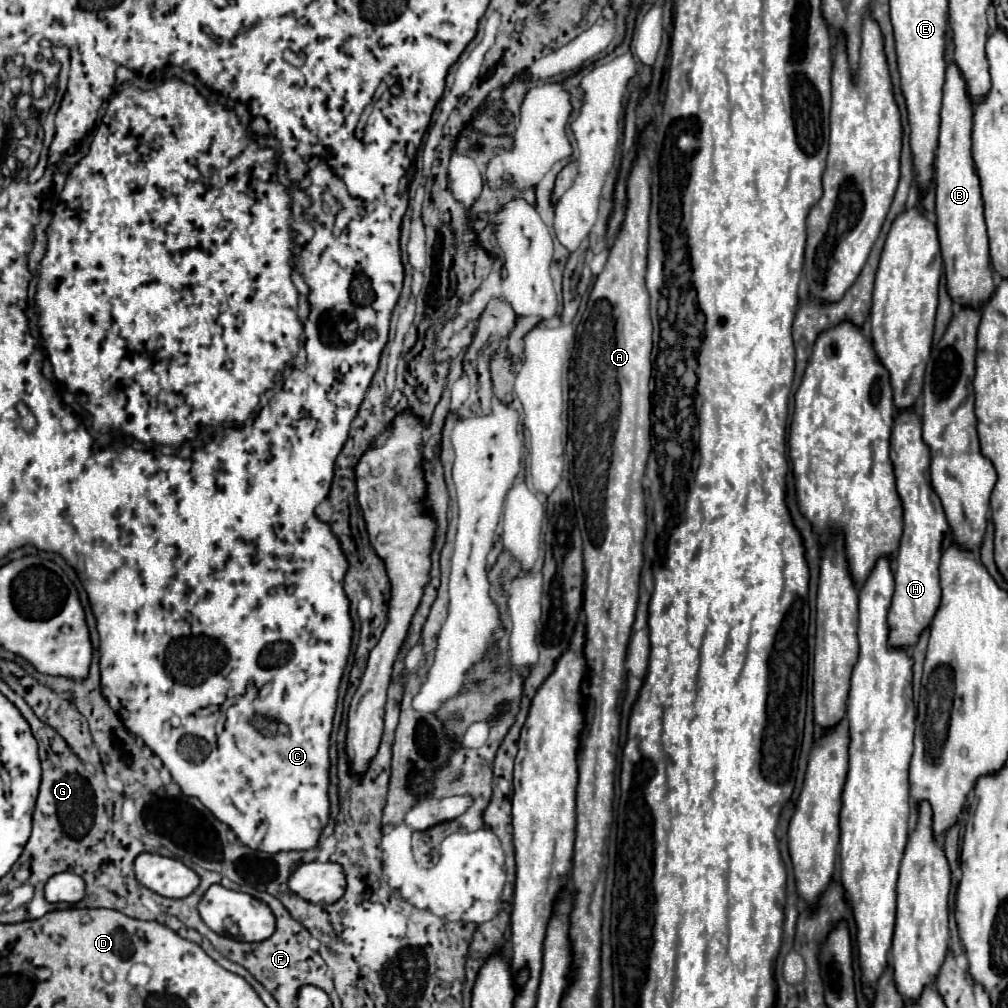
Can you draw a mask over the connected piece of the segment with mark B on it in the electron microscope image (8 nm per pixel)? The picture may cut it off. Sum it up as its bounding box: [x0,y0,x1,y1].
[935,60,993,308]

